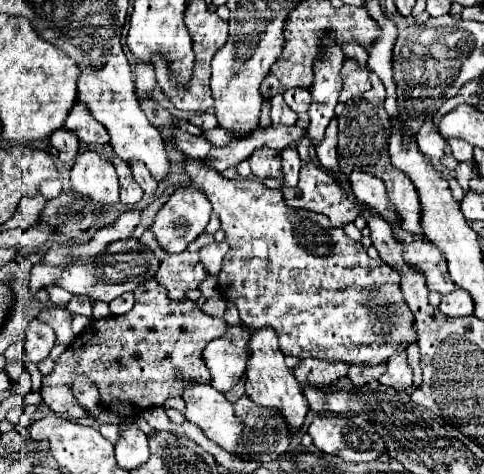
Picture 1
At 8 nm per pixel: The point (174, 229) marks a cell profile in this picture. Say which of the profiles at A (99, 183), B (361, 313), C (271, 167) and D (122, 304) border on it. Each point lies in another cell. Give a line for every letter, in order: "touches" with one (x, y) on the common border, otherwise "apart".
A: apart
B: touches (207, 199)
C: apart
D: apart

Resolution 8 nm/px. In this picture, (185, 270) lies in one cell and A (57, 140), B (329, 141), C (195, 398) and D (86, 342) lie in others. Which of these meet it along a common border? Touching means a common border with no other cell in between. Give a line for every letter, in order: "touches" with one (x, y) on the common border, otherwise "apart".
A: apart
B: apart
C: apart
D: touches (167, 291)

